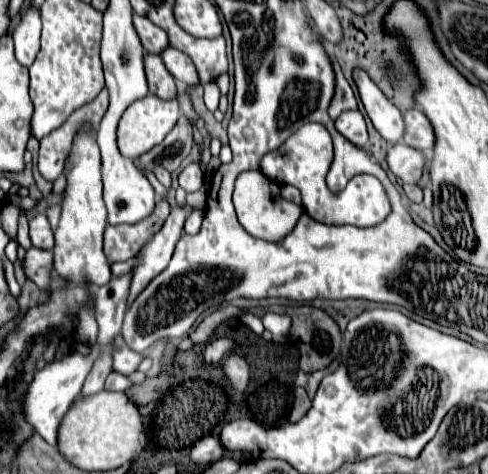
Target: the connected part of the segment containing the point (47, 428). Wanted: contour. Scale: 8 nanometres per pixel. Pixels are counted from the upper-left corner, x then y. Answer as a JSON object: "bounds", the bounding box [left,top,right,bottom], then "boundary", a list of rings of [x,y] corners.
{"bounds":[24,345,100,446],"boundary":[[[93,345],[91,351],[86,356],[84,354],[78,354],[78,352],[72,352],[64,360],[56,360],[52,364],[48,364],[46,368],[38,370],[36,376],[34,376],[34,380],[32,380],[32,384],[30,384],[30,388],[28,388],[28,392],[26,392],[26,400],[24,400],[26,420],[52,446],[58,446],[60,420],[64,418],[64,414],[68,412],[68,408],[78,398],[86,376],[91,371],[95,360],[98,360],[98,356],[100,356],[100,348],[97,345]]]}

